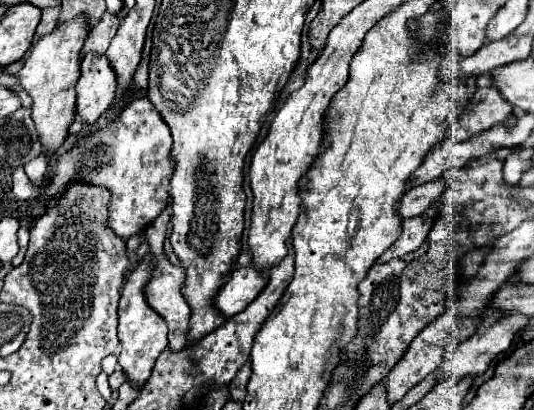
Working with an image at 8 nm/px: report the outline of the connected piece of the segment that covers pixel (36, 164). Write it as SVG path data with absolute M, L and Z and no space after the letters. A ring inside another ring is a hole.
M44 156L34 158L25 164L24 170L34 186L38 186L41 183L43 175L47 170L47 166L48 161Z

